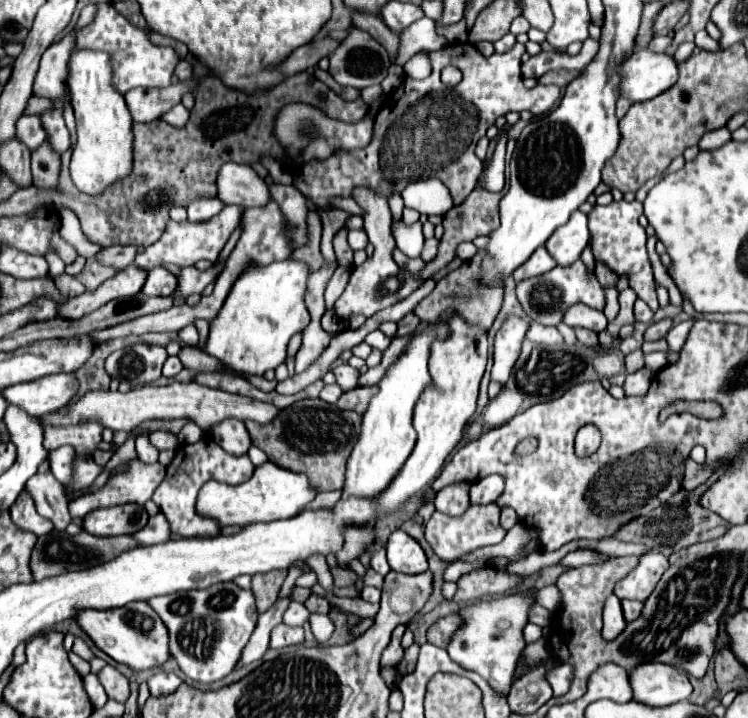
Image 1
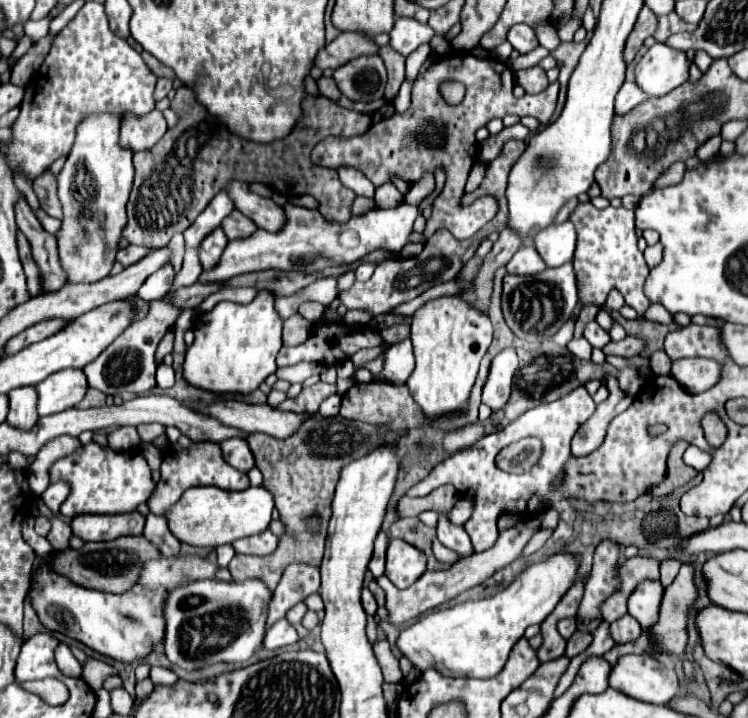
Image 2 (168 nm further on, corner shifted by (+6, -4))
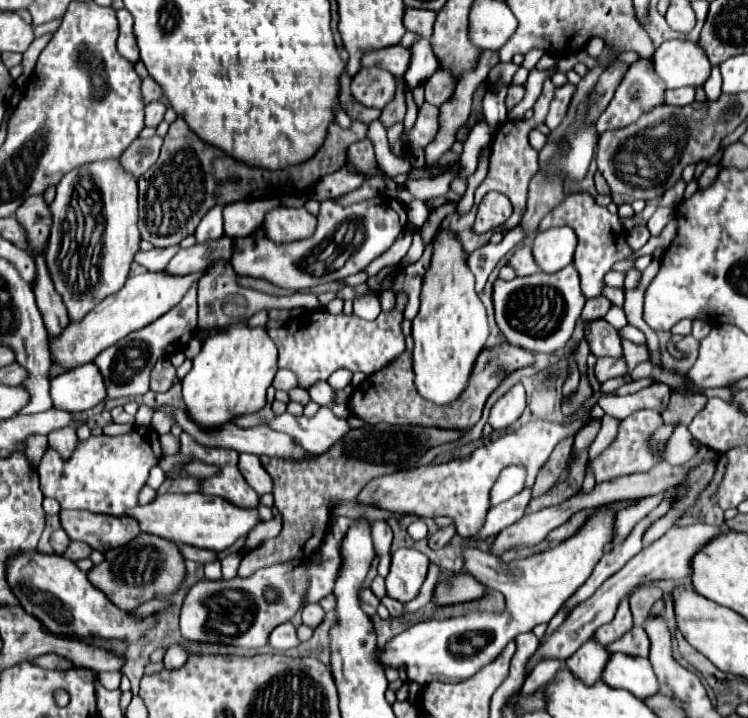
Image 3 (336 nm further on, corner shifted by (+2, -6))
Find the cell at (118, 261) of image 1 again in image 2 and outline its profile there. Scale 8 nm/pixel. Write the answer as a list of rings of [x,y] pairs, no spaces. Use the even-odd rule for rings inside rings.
[[[130,244],[128,248],[118,250],[116,262],[120,262],[120,264],[126,268],[126,266],[138,262],[138,258],[144,258],[148,252],[150,252],[150,248],[144,248],[144,246],[132,246],[132,244]]]

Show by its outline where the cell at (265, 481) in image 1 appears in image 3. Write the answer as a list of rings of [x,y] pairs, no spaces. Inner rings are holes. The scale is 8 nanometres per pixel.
[[[158,494],[150,504],[146,506],[138,504],[126,510],[126,516],[136,518],[142,532],[166,538],[176,544],[190,544],[214,552],[226,550],[240,536],[246,536],[258,524],[256,510],[244,510],[232,506],[230,502],[218,496],[208,494]]]

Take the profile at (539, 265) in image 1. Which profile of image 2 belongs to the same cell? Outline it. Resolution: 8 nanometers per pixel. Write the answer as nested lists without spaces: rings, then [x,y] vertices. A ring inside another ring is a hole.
[[[522,246],[506,266],[508,274],[538,274],[546,270],[544,260],[534,246]]]

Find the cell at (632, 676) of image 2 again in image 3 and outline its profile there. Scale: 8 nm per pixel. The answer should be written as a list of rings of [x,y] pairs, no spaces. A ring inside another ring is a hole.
[[[622,652],[610,654],[602,672],[602,682],[612,688],[624,688],[642,700],[658,692],[658,680],[650,668],[650,660],[634,658]]]

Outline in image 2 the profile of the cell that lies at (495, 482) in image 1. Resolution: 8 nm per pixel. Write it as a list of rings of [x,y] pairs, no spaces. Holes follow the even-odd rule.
[[[462,496],[456,502],[456,506],[448,512],[450,514],[450,520],[454,520],[454,524],[464,524],[472,516],[472,508],[474,508],[474,498]]]

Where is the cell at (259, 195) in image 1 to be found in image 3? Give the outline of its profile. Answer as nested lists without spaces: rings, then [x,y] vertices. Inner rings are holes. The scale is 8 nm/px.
[[[274,208],[264,218],[264,228],[270,240],[284,244],[310,238],[316,232],[316,216],[306,208]]]

